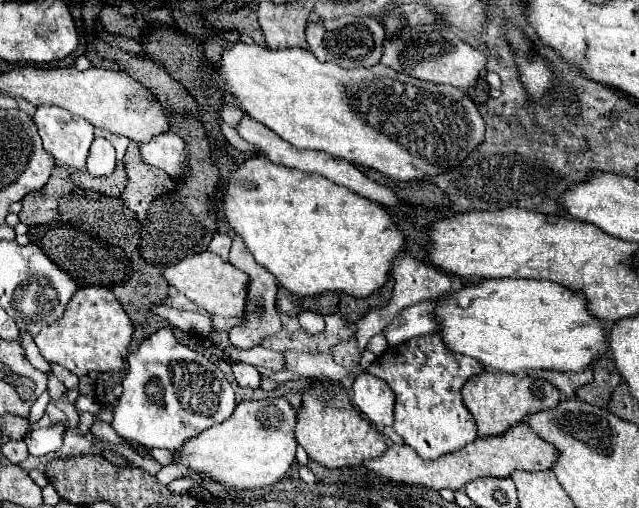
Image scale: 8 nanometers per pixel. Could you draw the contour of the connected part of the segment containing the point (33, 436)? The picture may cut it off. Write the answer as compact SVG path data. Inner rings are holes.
M51 425L47 429L31 429L25 435L25 445L31 455L47 455L61 447L63 443L63 425Z

